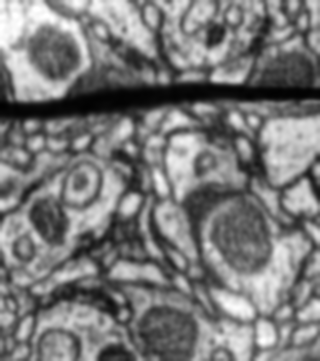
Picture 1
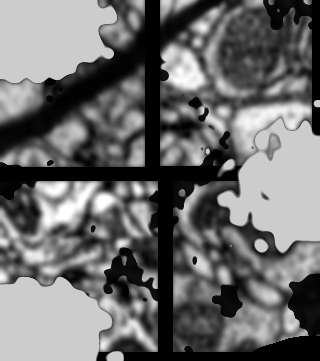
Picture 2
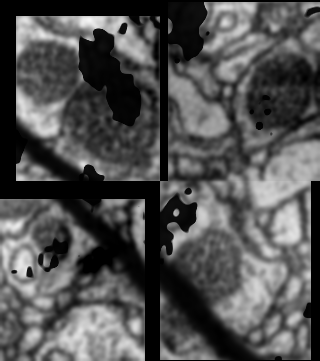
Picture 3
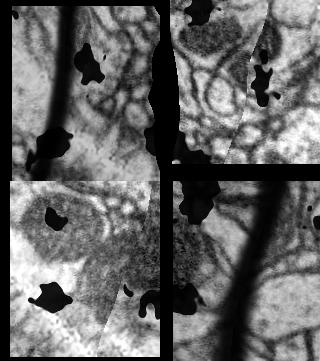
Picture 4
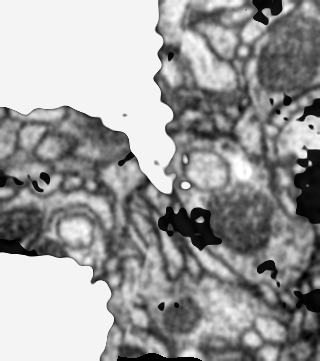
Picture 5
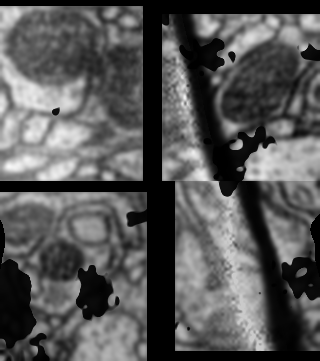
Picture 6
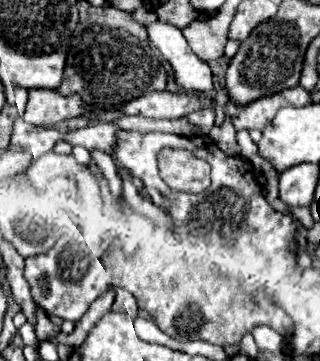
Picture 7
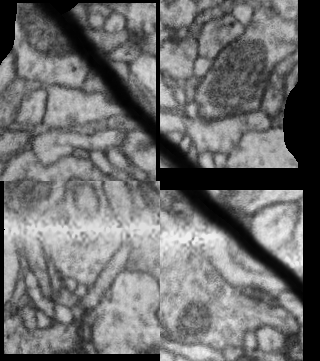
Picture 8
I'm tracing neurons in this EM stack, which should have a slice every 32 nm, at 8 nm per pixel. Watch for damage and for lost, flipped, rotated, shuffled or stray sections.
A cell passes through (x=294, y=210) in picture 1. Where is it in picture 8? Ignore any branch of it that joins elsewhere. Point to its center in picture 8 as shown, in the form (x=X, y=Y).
(x=273, y=225)

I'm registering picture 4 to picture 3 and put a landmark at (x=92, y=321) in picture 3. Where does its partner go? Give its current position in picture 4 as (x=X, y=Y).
(x=311, y=126)

